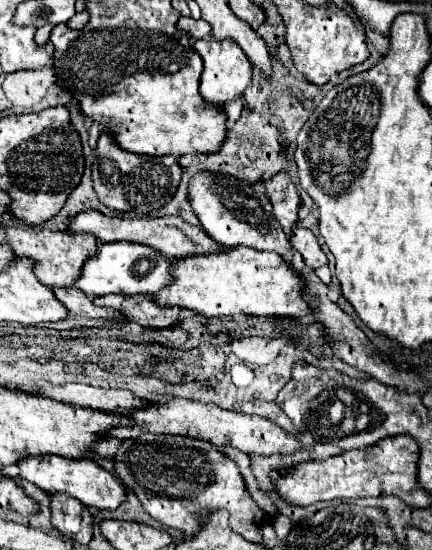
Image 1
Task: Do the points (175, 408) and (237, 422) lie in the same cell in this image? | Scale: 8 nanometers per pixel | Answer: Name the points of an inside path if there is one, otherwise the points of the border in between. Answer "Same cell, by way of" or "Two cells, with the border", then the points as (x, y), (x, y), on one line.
Same cell, by way of (180, 412), (206, 422)

